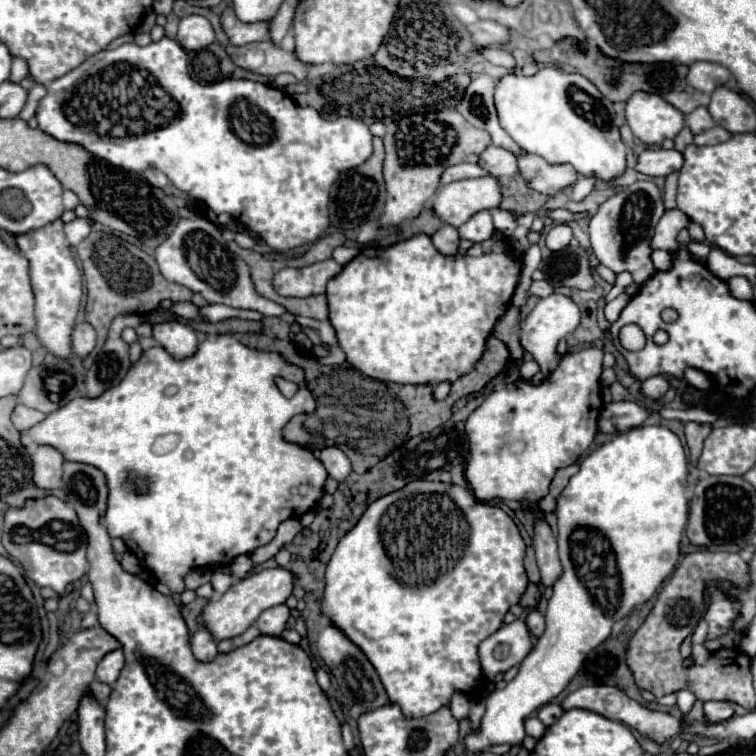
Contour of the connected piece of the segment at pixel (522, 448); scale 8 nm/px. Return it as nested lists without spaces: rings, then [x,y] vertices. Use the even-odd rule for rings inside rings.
[[[593,346],[579,352],[567,352],[561,358],[559,366],[539,386],[533,386],[527,380],[511,382],[503,388],[493,390],[481,402],[481,406],[477,406],[471,412],[465,424],[471,452],[471,458],[465,468],[465,478],[477,500],[487,502],[493,498],[501,498],[501,500],[537,502],[547,494],[555,472],[559,468],[573,464],[579,456],[583,456],[591,448],[597,436],[597,416],[603,408],[601,386],[599,386],[599,376],[603,370],[601,362],[603,362],[603,350]]]

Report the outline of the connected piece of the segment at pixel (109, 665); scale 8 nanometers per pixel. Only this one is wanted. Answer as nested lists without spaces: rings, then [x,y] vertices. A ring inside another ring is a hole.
[[[117,648],[117,650],[103,656],[103,660],[97,664],[95,676],[97,676],[99,682],[113,684],[119,676],[121,668],[123,668],[123,652],[121,652],[121,648]]]

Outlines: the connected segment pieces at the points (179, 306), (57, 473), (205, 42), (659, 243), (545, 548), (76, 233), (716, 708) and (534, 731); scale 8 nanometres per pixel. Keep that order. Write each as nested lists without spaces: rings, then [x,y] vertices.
[[[175,302],[173,314],[181,316],[181,318],[187,318],[187,320],[201,320],[199,308],[195,304],[191,304],[191,302]]]
[[[39,446],[33,452],[33,482],[39,488],[59,488],[63,474],[63,454],[53,446]]]
[[[191,14],[181,18],[177,42],[187,50],[203,50],[215,42],[215,32],[205,16]]]
[[[673,208],[673,210],[665,210],[665,214],[661,216],[659,224],[655,226],[655,234],[651,238],[651,248],[661,248],[661,250],[667,250],[667,252],[677,252],[679,248],[679,242],[677,242],[677,234],[681,228],[687,228],[689,224],[689,218],[685,212],[681,212],[679,208]]]
[[[539,518],[535,524],[533,548],[537,554],[537,566],[541,570],[541,584],[553,586],[559,580],[559,576],[563,574],[563,568],[561,568],[561,562],[557,556],[557,540],[551,534],[551,528],[543,518]]]
[[[75,218],[65,224],[65,236],[71,246],[77,246],[91,232],[91,224],[87,218]]]
[[[705,702],[703,712],[705,712],[705,720],[709,724],[721,722],[721,720],[727,720],[733,716],[733,708],[729,702]]]
[[[529,716],[524,723],[525,732],[528,736],[533,736],[533,738],[541,738],[543,736],[543,732],[545,732],[545,726],[543,726],[543,722],[537,718],[537,716]]]

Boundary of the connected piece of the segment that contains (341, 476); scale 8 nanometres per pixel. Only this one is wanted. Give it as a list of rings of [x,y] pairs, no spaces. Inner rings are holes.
[[[327,446],[317,452],[317,458],[325,464],[327,474],[335,478],[337,482],[343,482],[351,474],[351,462],[345,456],[345,452],[337,446]]]

